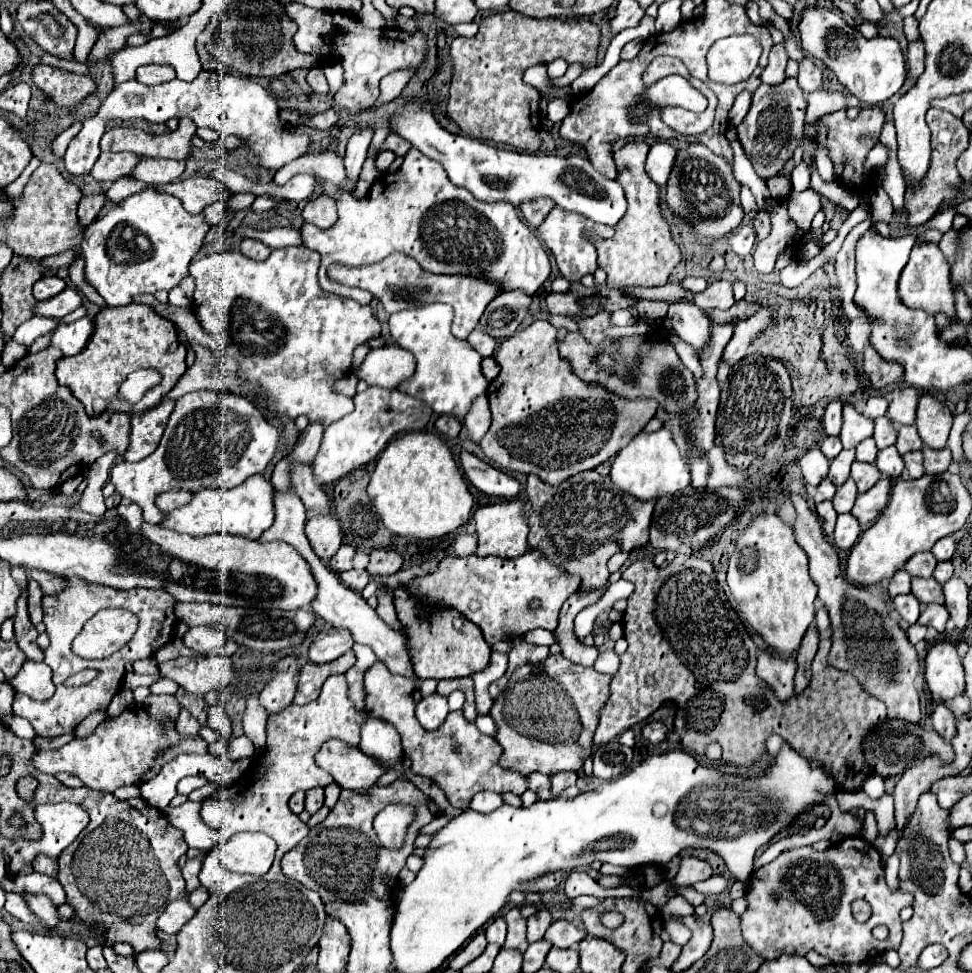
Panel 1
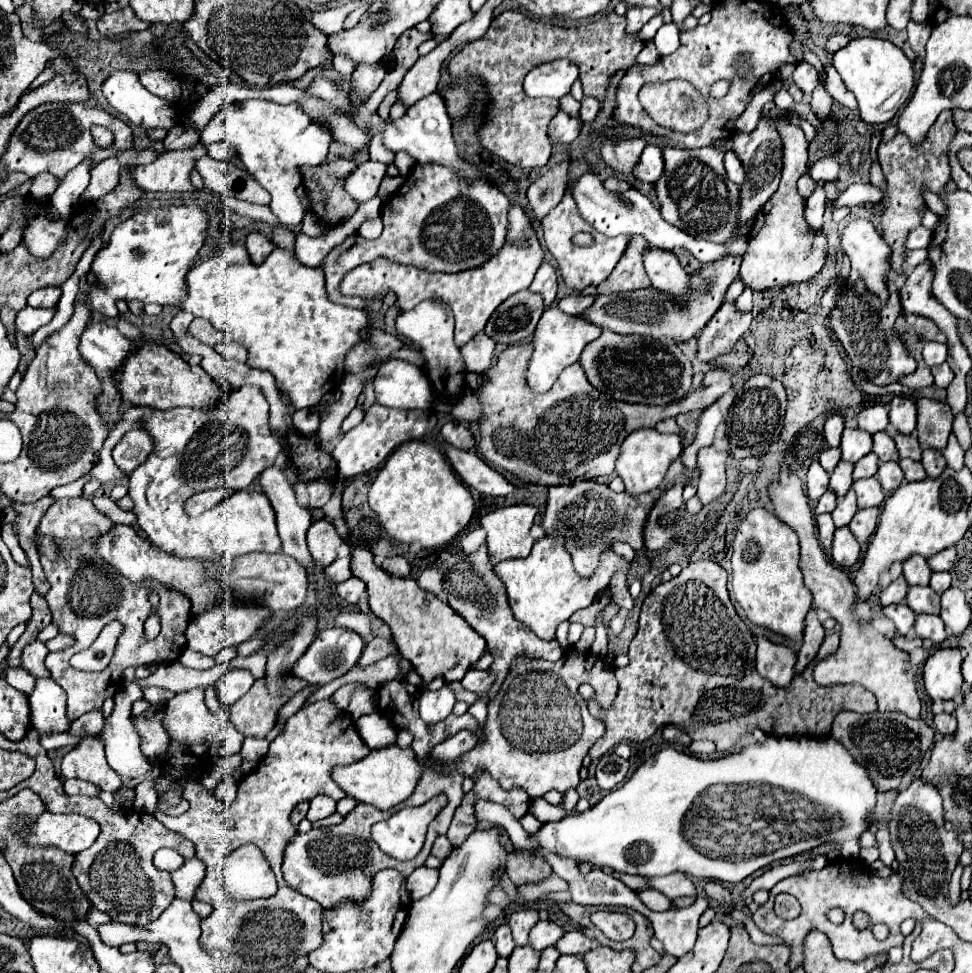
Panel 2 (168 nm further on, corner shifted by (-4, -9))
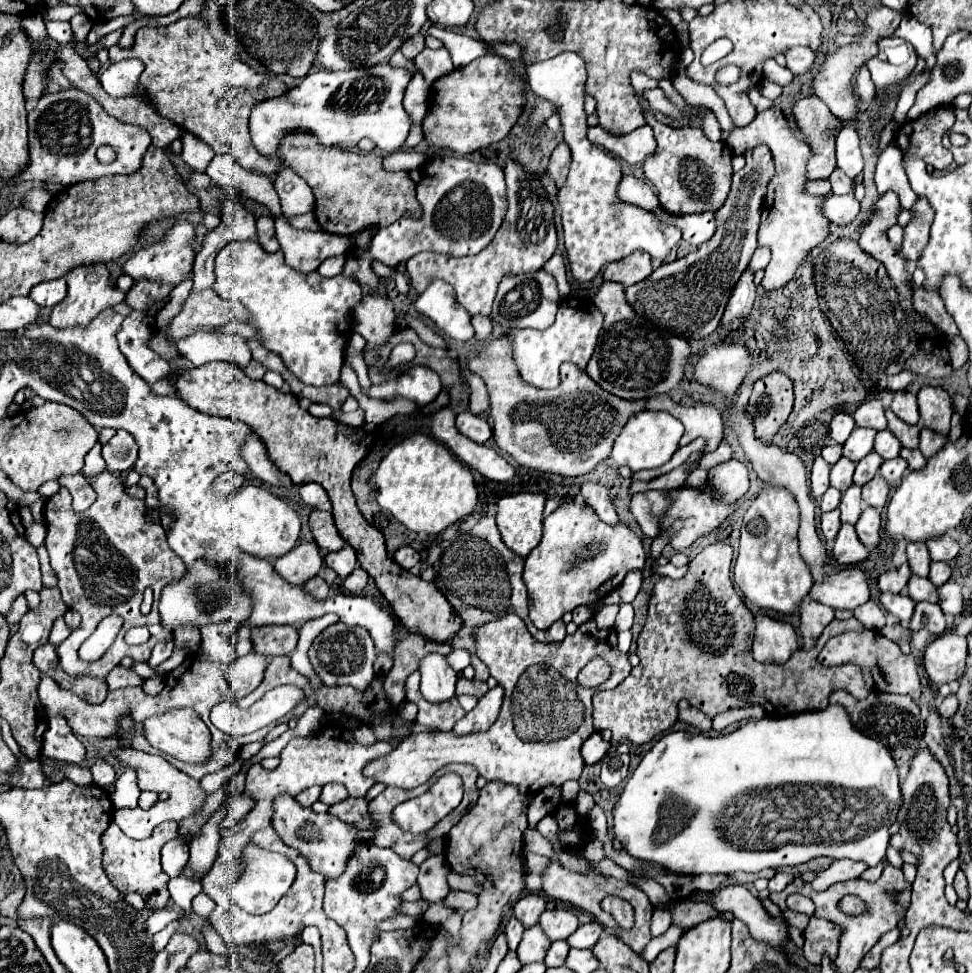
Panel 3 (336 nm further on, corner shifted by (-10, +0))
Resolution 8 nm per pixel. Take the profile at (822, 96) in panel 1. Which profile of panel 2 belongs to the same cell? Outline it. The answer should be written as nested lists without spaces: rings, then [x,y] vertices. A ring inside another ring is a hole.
[[[776,122],[776,130],[784,142],[784,168],[778,190],[770,196],[770,210],[764,216],[764,224],[760,230],[750,230],[748,250],[742,260],[740,278],[744,278],[746,286],[754,292],[766,292],[770,288],[782,288],[790,284],[800,284],[810,280],[826,262],[826,236],[822,230],[814,230],[804,220],[806,198],[798,194],[796,182],[802,174],[808,172],[808,142],[804,132],[798,126]]]

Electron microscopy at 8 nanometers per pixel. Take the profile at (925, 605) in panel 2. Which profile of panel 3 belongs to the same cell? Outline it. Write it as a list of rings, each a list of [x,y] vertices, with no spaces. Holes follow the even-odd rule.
[[[912,575],[910,577],[910,583],[906,587],[906,593],[908,597],[912,597],[916,603],[918,601],[930,601],[930,603],[938,603],[938,589],[930,583],[930,579],[924,579],[924,577],[916,577]]]

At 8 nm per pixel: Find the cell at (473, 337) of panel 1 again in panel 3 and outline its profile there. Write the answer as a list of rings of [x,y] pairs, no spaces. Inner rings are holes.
[[[478,315],[478,319],[472,319],[472,325],[474,325],[474,339],[478,341],[478,343],[484,343],[490,335],[492,335],[492,321],[486,317],[486,319],[482,319],[480,315]]]

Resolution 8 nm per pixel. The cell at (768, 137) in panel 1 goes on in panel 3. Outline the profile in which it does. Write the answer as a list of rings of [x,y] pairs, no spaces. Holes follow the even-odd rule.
[[[766,145],[752,147],[744,153],[746,165],[734,173],[730,199],[716,215],[716,233],[710,241],[702,243],[694,253],[682,259],[660,265],[648,279],[624,289],[628,305],[646,321],[668,329],[684,339],[704,339],[718,325],[728,303],[728,297],[746,271],[756,243],[756,231],[766,197],[768,181],[774,177],[774,159]]]

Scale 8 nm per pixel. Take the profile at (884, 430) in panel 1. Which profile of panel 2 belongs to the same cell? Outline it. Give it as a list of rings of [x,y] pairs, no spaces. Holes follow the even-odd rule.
[[[878,432],[872,436],[874,438],[874,448],[872,452],[878,456],[880,462],[890,462],[890,460],[898,460],[898,450],[896,444],[892,440],[892,436],[888,432]]]

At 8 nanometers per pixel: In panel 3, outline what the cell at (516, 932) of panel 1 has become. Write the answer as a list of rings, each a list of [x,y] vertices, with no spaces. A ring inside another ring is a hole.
[[[528,893],[522,899],[518,899],[518,903],[514,905],[514,915],[528,929],[528,927],[532,927],[532,925],[538,923],[538,917],[542,915],[544,909],[546,909],[544,897]]]

